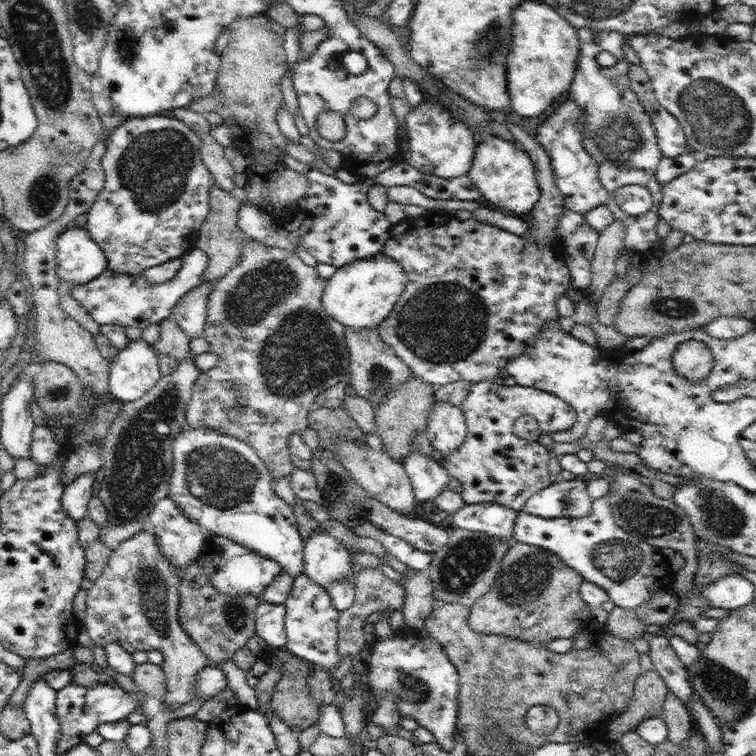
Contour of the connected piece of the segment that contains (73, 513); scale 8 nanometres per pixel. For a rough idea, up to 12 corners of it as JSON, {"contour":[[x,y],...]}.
{"contour":[[99,473],[65,487],[62,508],[74,522],[86,518]]}

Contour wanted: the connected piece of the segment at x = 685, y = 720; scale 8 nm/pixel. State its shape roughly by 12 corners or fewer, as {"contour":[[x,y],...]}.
{"contour":[[669,692],[661,715],[667,739],[684,746],[693,728],[688,709]]}

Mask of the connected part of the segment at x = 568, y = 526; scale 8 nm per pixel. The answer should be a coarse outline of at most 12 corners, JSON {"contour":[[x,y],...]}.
{"contour":[[608,494],[584,518],[522,509],[514,539],[558,556],[615,606],[662,584],[661,549],[614,522]]}

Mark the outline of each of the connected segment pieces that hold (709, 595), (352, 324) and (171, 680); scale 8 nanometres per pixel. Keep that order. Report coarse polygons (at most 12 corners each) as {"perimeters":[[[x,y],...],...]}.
{"perimeters":[[[741,574],[706,586],[710,608],[742,608],[755,587]],[[378,252],[337,268],[326,313],[352,329],[388,318],[406,286]],[[147,527],[87,590],[96,645],[158,650],[164,712],[205,695],[180,582]]]}

